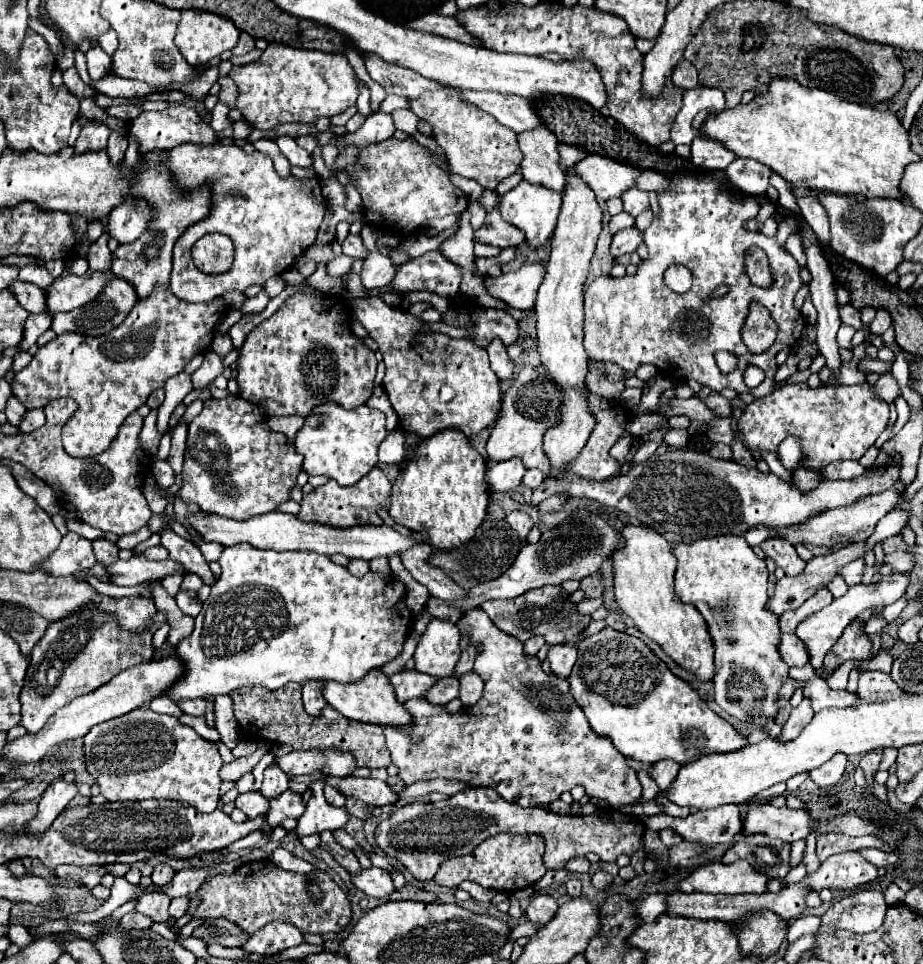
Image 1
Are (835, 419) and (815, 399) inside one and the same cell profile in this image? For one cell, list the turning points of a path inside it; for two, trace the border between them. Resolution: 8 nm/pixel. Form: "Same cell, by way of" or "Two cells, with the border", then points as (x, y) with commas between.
Same cell, by way of (828, 402)

